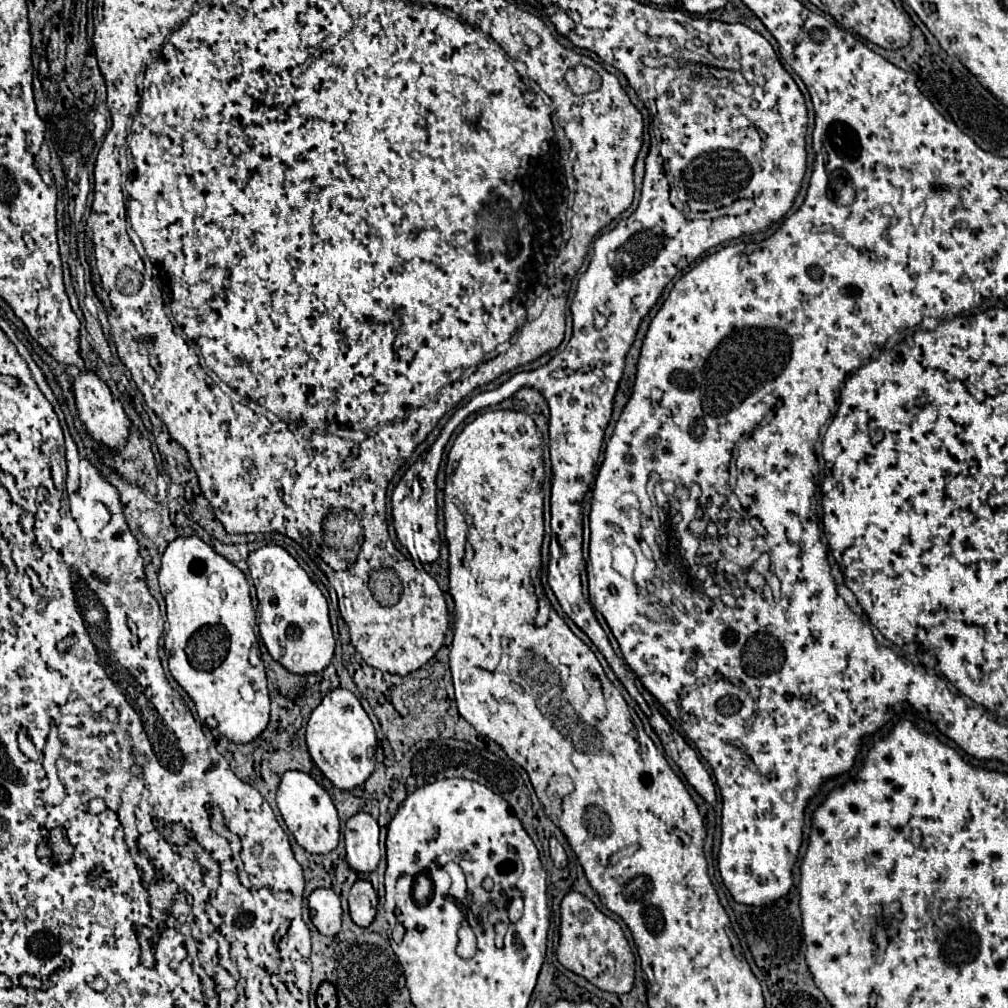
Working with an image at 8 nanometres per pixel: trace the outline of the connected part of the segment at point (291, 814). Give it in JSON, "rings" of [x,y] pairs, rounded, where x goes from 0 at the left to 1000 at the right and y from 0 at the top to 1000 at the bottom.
{"rings":[[[283,766],[275,784],[277,806],[293,829],[295,837],[301,839],[307,847],[326,847],[336,837],[336,812],[328,796],[328,790],[303,766]]]}

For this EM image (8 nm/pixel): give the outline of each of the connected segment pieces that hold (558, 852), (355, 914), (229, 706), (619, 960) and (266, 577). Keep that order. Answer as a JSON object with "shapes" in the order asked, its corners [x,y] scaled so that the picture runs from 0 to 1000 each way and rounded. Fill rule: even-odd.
{"shapes":[[[[547,831],[547,851],[549,851],[551,859],[555,859],[555,861],[563,859],[563,847],[561,847],[559,839],[551,831]]],[[[354,873],[346,885],[346,907],[354,919],[366,919],[374,905],[374,885],[368,875]]],[[[188,532],[188,534],[174,534],[162,548],[160,552],[160,565],[157,569],[158,581],[160,581],[160,589],[166,597],[166,617],[168,617],[168,623],[166,623],[166,629],[164,629],[164,649],[166,649],[166,655],[168,655],[168,665],[170,665],[170,671],[176,675],[176,679],[186,687],[186,690],[193,696],[193,702],[195,702],[195,708],[197,708],[197,714],[203,716],[205,712],[213,712],[215,714],[215,726],[223,732],[227,732],[229,736],[233,738],[247,738],[251,736],[267,718],[267,687],[265,687],[265,673],[263,673],[263,662],[261,659],[256,661],[249,661],[247,659],[247,645],[252,640],[257,640],[257,634],[253,629],[254,608],[251,599],[249,599],[249,591],[247,591],[247,579],[245,579],[245,573],[243,569],[231,562],[227,556],[223,556],[219,550],[215,550],[205,538],[201,538],[197,532]],[[241,677],[247,677],[253,685],[253,694],[251,696],[243,696],[237,688],[237,681]]],[[[574,885],[561,887],[557,895],[557,933],[553,938],[555,954],[582,970],[588,978],[608,984],[608,986],[622,986],[628,980],[630,970],[630,950],[624,940],[624,935],[616,923],[616,919],[592,903],[592,899]]],[[[269,540],[249,548],[245,560],[257,595],[257,629],[271,655],[291,669],[320,667],[328,659],[332,633],[328,627],[324,595],[318,585],[279,542]]]]}

